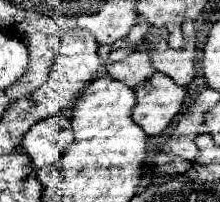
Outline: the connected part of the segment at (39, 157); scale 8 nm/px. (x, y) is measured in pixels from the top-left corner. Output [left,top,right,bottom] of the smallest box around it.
[23,116,61,168]

